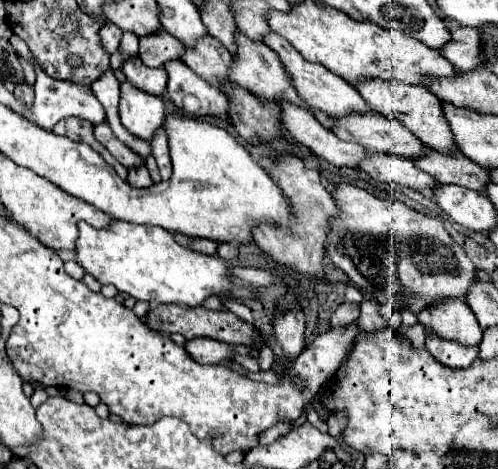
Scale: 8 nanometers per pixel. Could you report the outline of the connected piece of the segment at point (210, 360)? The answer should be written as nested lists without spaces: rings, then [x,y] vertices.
[[[192,339],[184,343],[184,351],[188,351],[188,355],[202,365],[214,365],[214,363],[230,363],[232,355],[234,355],[234,347],[214,341],[214,339]]]

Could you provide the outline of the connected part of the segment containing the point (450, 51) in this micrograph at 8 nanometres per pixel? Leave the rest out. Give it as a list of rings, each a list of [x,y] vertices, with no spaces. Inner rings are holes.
[[[458,25],[450,29],[450,41],[446,41],[438,51],[458,71],[472,71],[482,65],[482,51],[478,39],[480,35],[476,29]]]

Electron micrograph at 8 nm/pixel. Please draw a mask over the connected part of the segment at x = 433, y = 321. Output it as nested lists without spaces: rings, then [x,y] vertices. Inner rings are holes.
[[[444,299],[418,313],[418,321],[426,331],[436,331],[444,339],[456,339],[458,343],[478,345],[482,329],[476,323],[476,315],[468,311],[468,305],[460,299]]]

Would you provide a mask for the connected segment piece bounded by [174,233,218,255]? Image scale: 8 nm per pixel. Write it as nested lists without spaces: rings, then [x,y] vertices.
[[[176,233],[174,239],[176,239],[180,245],[184,245],[184,247],[188,247],[188,249],[194,249],[194,251],[198,251],[198,253],[204,253],[204,255],[214,255],[214,253],[216,253],[216,247],[218,247],[218,243],[212,241],[212,239],[188,237],[188,235],[182,235],[182,233]]]

